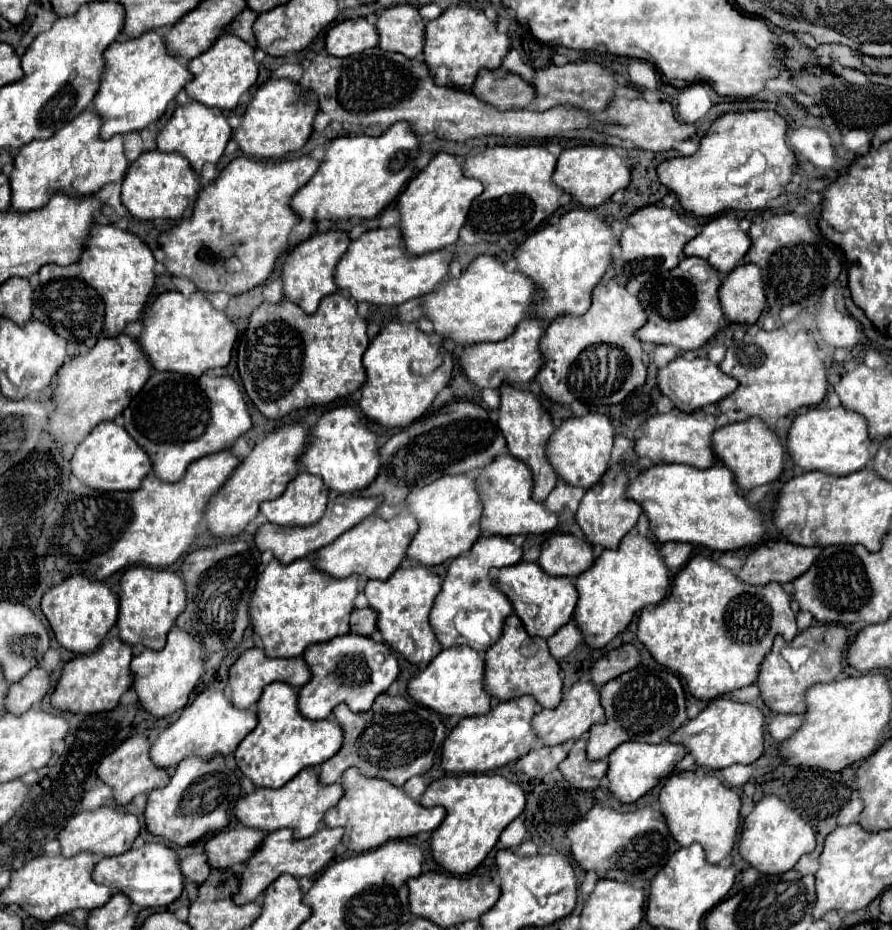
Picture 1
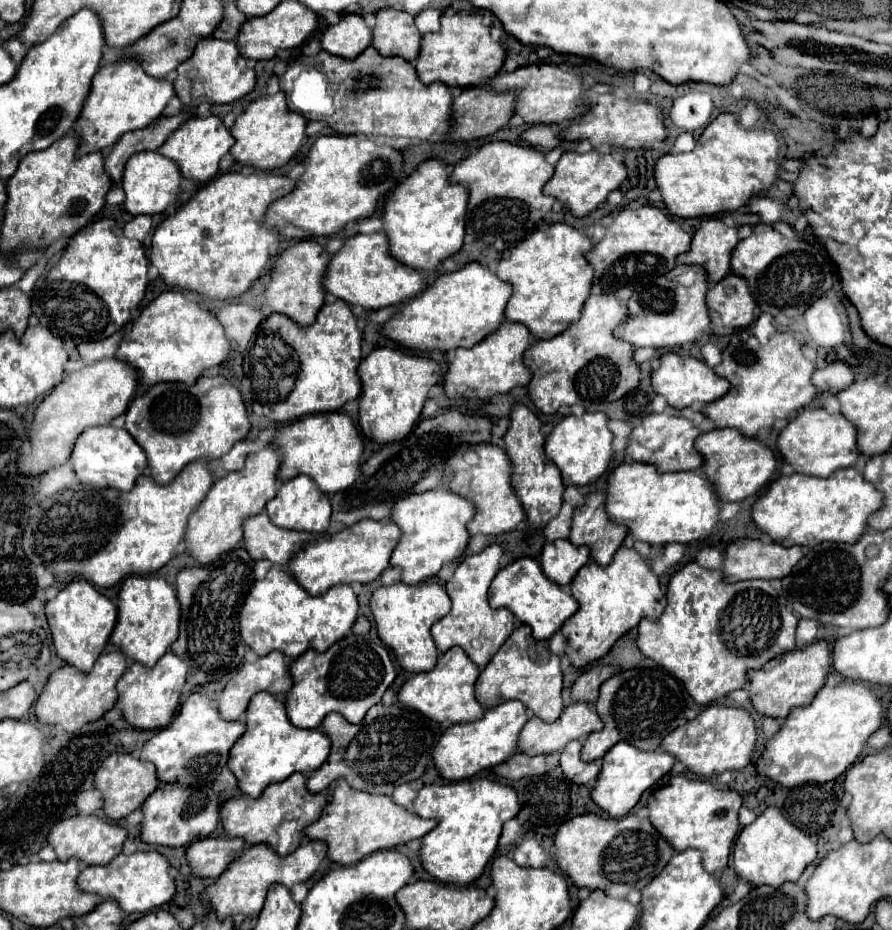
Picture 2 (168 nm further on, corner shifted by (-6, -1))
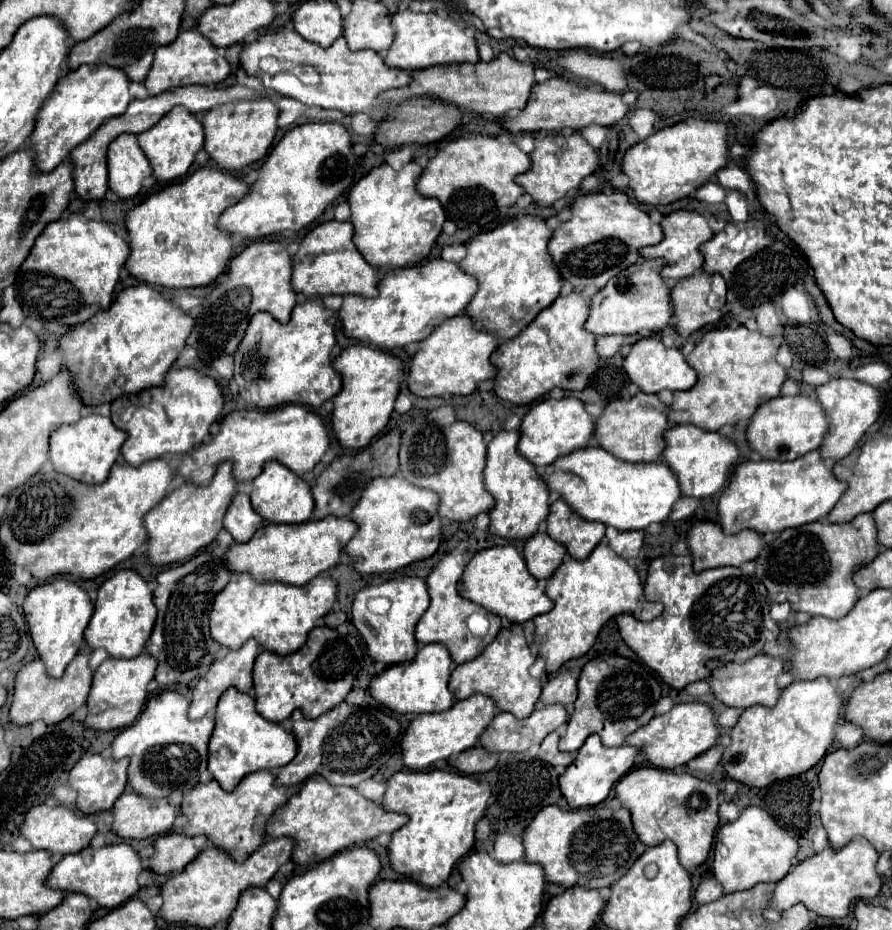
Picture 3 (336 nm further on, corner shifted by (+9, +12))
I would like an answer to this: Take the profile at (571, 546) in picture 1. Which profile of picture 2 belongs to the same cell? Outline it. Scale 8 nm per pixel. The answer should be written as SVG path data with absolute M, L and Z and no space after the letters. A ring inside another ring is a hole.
M553 540L545 544L541 554L541 570L549 580L567 586L577 570L589 562L587 546L573 546L569 540Z

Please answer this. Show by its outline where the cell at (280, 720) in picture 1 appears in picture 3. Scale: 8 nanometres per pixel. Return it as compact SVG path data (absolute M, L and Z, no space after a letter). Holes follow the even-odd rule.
M236 687L224 691L216 707L216 727L208 745L208 769L226 791L232 791L248 773L288 765L288 761L296 757L296 749L298 745L292 731L264 719L256 711L256 699L252 695Z

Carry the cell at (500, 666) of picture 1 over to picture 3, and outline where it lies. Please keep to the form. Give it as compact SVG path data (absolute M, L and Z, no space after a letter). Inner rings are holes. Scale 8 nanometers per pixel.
M514 623L508 629L502 627L500 633L496 635L496 639L476 659L462 663L454 669L454 673L450 677L450 689L456 699L468 699L470 695L476 695L476 693L488 695L496 701L500 711L510 711L516 717L524 719L534 711L534 707L540 699L540 693L542 693L540 679L534 679L528 673L534 659L536 657L530 651L530 645L526 641L522 627L518 623Z

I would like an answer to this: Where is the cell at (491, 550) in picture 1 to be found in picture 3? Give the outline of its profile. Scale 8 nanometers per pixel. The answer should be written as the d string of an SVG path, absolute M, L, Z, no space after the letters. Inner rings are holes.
M460 541L456 549L452 549L448 555L442 557L442 561L434 567L434 571L428 575L428 591L430 591L430 607L420 617L416 625L416 639L420 643L442 643L448 647L452 659L456 663L466 663L478 657L484 647L496 637L500 631L500 617L486 611L484 607L464 599L460 595L460 577L468 563L468 541Z

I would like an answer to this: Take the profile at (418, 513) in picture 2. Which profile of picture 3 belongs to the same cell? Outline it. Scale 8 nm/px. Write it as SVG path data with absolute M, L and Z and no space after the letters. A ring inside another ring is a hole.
M394 475L388 479L382 477L382 479L372 481L372 485L368 485L368 489L364 489L364 497L360 497L360 501L356 503L356 509L350 515L350 519L354 519L358 523L360 531L356 533L354 539L350 539L350 543L346 545L344 551L354 561L356 571L360 571L360 573L392 573L414 561L432 557L440 545L438 505L440 505L440 497L436 493L432 493L430 489L412 485L402 475Z

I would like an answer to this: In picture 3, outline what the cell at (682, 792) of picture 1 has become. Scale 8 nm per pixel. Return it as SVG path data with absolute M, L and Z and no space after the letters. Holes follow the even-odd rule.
M658 767L634 769L628 775L624 775L616 785L616 797L620 799L620 803L626 809L630 809L632 821L634 821L634 831L640 837L640 841L644 841L644 845L648 845L648 847L654 847L666 839L676 841L680 863L686 869L692 869L694 865L702 865L710 855L714 833L718 829L718 793L720 791L712 781L698 779L690 773L676 773L676 771L666 771L666 769L658 769Z

